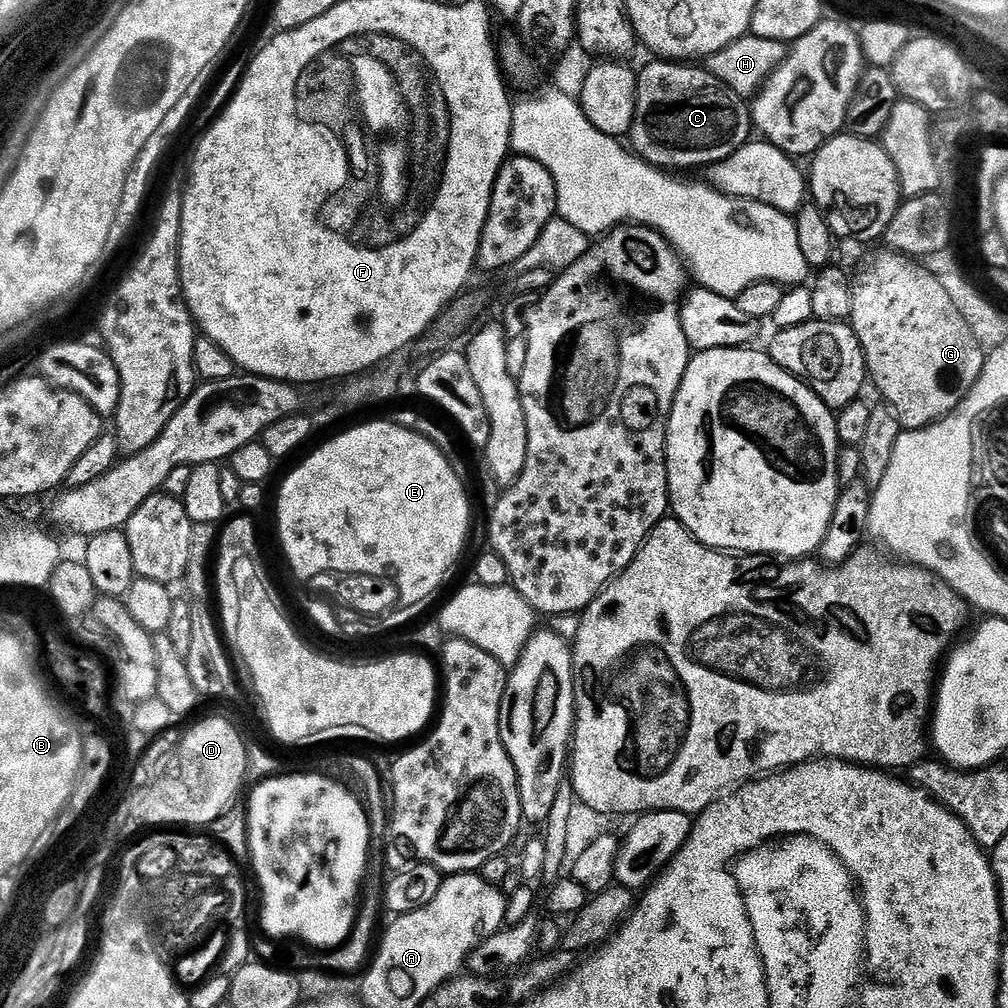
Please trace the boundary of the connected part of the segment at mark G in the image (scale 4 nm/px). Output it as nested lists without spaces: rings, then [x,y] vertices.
[[[891,250],[883,251],[884,252],[870,253],[869,256],[857,266],[856,276],[854,272],[854,275],[851,277],[854,306],[852,307],[850,323],[864,351],[871,383],[876,385],[883,399],[887,401],[887,403],[892,404],[894,410],[898,410],[901,429],[911,430],[913,428],[925,428],[926,425],[932,424],[936,420],[941,420],[944,416],[949,416],[949,414],[968,397],[968,391],[978,382],[984,370],[986,350],[978,342],[978,338],[974,338],[974,330],[970,330],[970,326],[966,326],[966,318],[962,318],[962,314],[958,314],[958,306],[954,306],[954,302],[950,302],[950,294],[946,294],[942,282],[938,282],[938,278],[934,278],[934,274],[930,274],[930,270],[924,267],[923,263],[917,262],[913,257],[906,256],[902,252],[893,252]]]

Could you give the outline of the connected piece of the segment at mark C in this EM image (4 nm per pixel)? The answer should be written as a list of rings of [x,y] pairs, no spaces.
[[[656,62],[639,69],[636,78],[636,109],[630,133],[635,155],[661,170],[672,168],[701,168],[722,162],[748,143],[753,131],[752,114],[745,97],[740,96],[726,82],[718,82],[707,67],[692,68],[688,62]]]

